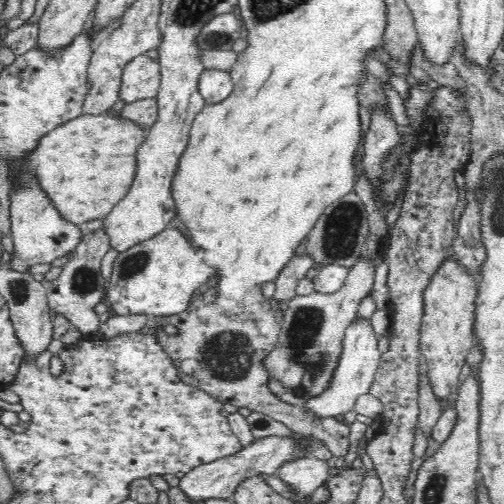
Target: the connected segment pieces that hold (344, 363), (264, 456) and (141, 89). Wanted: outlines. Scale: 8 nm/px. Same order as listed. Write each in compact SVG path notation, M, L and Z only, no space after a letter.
M361 317L355 319L345 330L341 351L338 355L338 364L334 365L334 372L328 380L328 386L320 394L304 400L304 404L300 405L303 410L315 418L335 417L338 414L344 415L350 410L354 410L358 398L369 393L370 386L372 386L374 374L376 374L376 368L380 362L379 338L380 336L375 333L370 319Z
M270 436L255 439L251 444L244 446L235 455L220 457L210 462L194 465L191 469L178 475L178 488L188 501L199 502L209 499L228 499L232 496L233 488L247 476L276 475L277 468L286 460L310 455L301 452L299 446L288 438Z
M140 53L128 59L121 69L120 84L117 88L121 103L155 98L159 66L154 58Z

